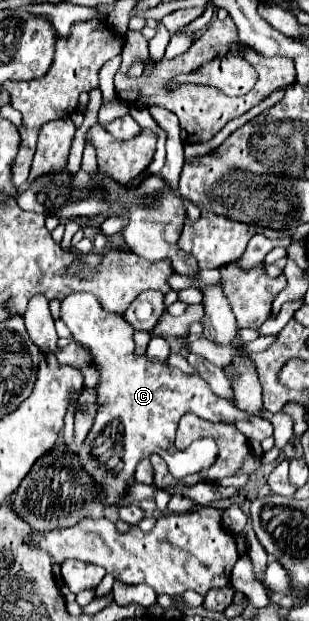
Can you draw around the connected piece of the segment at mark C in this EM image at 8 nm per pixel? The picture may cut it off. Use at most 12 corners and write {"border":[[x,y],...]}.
{"border":[[91,293],[61,321],[99,369],[79,449],[113,505],[185,413],[263,441],[273,425],[199,375],[133,353],[135,329]]}

